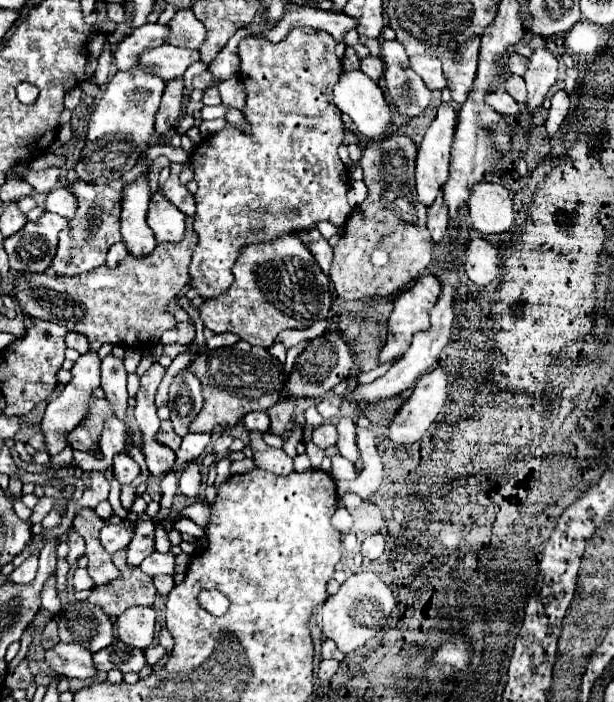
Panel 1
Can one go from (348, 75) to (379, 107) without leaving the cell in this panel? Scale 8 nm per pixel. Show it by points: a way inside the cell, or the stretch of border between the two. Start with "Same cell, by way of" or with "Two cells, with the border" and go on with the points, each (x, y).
Same cell, by way of (367, 92)

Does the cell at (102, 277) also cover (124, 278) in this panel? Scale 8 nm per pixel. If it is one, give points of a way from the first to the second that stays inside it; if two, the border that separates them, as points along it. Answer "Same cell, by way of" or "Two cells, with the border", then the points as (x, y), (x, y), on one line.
Same cell, by way of (113, 279)

